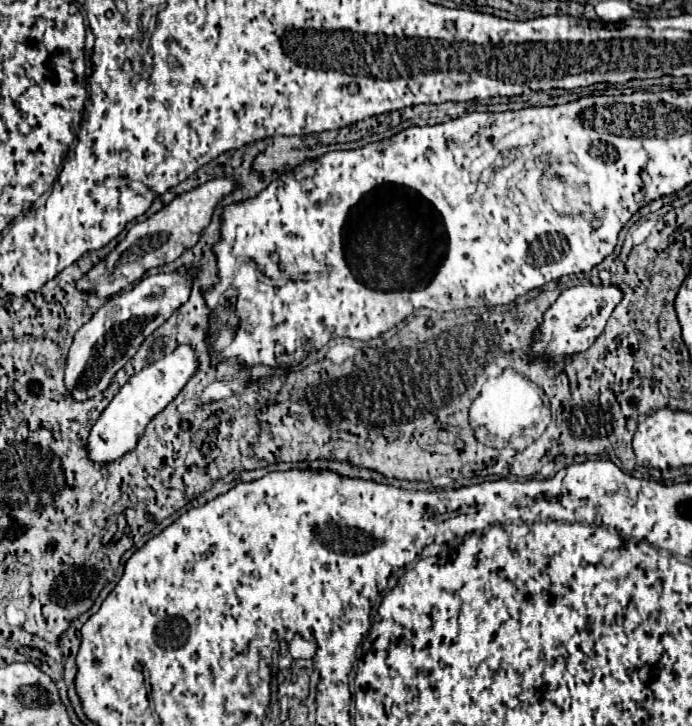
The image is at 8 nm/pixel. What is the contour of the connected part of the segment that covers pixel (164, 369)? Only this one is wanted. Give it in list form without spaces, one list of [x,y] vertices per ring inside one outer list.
[[[181,344],[177,346],[171,354],[163,356],[161,360],[145,366],[141,372],[133,374],[125,386],[117,392],[117,396],[111,400],[111,404],[103,410],[95,426],[91,428],[89,434],[89,456],[97,464],[101,462],[113,462],[125,452],[133,450],[137,440],[141,438],[145,426],[149,420],[159,414],[181,390],[183,386],[193,378],[193,374],[199,368],[199,360],[191,344]]]

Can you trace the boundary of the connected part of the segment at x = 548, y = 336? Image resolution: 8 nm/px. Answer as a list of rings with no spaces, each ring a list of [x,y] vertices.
[[[579,284],[561,292],[557,302],[545,312],[543,326],[535,336],[533,352],[541,354],[547,352],[555,360],[561,360],[567,354],[587,350],[593,340],[605,330],[609,316],[613,314],[615,306],[623,300],[623,290],[619,286],[603,286],[603,284]]]

